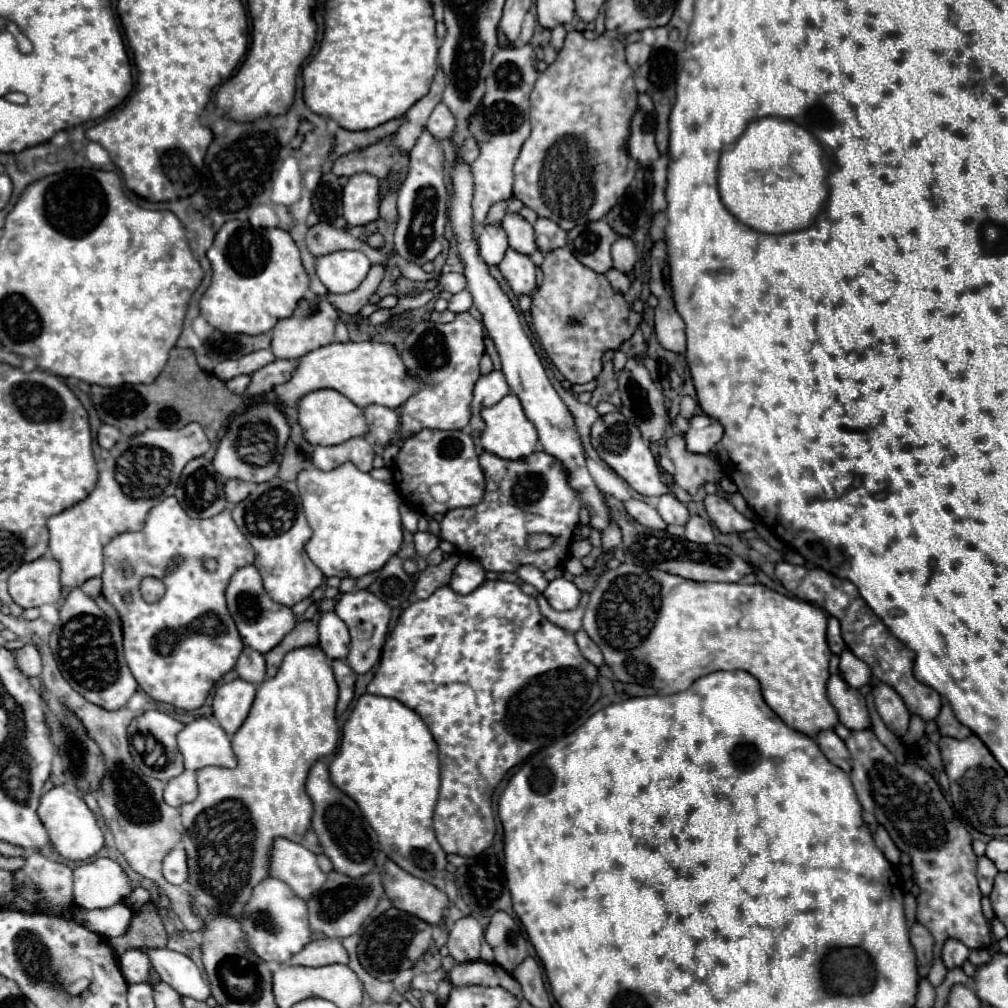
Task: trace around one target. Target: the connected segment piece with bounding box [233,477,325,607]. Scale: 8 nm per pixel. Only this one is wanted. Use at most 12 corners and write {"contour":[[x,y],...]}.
{"contour":[[293,481],[259,483],[233,507],[273,601],[323,585]]}

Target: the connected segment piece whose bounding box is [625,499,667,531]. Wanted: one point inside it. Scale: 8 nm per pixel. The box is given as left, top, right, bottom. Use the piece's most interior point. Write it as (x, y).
(645, 514)

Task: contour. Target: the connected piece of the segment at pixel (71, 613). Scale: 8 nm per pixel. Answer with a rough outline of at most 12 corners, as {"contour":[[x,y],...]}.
{"contour":[[81,589],[49,645],[89,703],[115,711],[137,691],[123,633]]}

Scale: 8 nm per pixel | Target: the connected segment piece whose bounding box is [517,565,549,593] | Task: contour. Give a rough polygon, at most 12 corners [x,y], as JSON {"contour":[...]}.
{"contour":[[523,565],[517,575],[533,585],[537,591],[545,591],[549,581],[543,571],[533,565]]}

